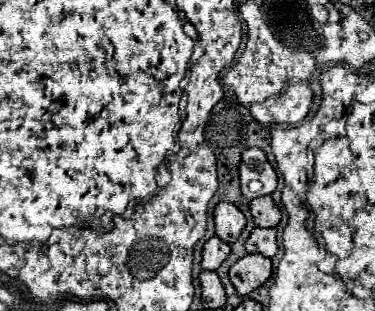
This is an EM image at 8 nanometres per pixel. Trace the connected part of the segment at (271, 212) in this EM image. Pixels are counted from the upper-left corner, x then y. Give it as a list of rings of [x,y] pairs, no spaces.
[[[270,195],[256,197],[250,201],[250,213],[256,227],[276,227],[280,223],[280,211],[276,209]]]

